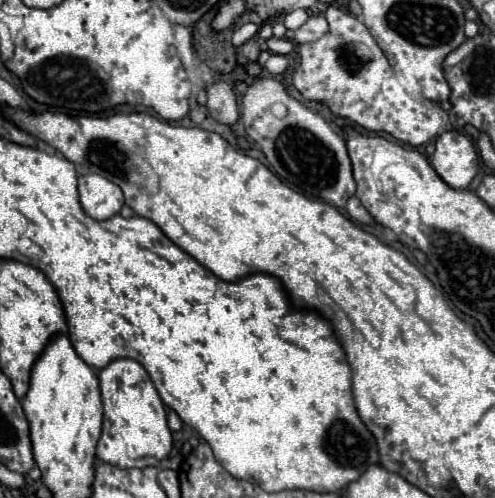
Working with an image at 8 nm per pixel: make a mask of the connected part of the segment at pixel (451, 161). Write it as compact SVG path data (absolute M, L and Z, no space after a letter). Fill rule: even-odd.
M446 131L436 139L436 151L430 157L430 163L434 167L434 171L442 177L444 183L448 183L454 189L466 189L470 185L470 181L476 177L478 173L478 155L476 149L472 145L472 141L458 131Z

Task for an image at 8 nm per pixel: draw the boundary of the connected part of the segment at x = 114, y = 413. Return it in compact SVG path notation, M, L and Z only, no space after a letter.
M116 359L100 369L100 391L104 403L104 425L98 441L98 459L116 467L148 467L166 459L172 451L172 433L166 423L164 403L154 389L146 369L134 359Z

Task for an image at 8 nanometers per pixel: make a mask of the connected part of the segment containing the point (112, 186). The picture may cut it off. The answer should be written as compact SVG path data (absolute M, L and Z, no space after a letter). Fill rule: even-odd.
M94 173L78 177L78 193L84 213L96 221L104 221L120 213L124 205L122 189L106 177Z

